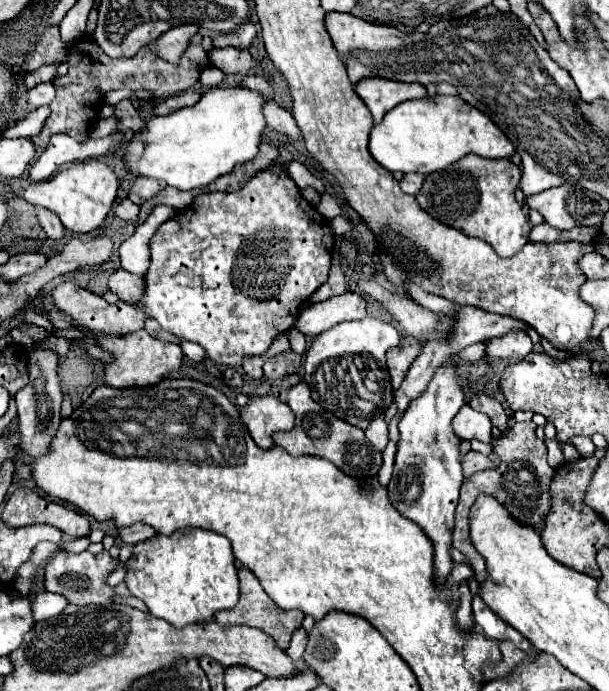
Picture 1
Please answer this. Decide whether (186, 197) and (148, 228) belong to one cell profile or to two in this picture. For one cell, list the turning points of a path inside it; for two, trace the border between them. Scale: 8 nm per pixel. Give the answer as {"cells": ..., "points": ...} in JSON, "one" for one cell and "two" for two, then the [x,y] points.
{"cells":"two","points":[[134,230],[146,221],[148,215],[152,213],[152,209],[158,207],[158,205],[167,205],[176,211]]}

